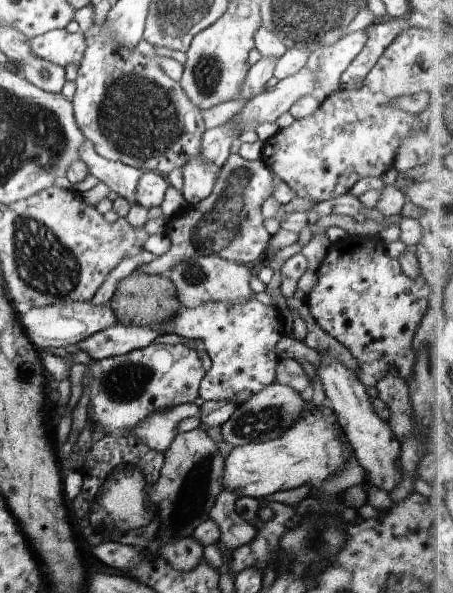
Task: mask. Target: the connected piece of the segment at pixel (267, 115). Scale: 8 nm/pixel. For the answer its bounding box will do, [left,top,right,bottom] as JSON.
[232,67,316,132]

